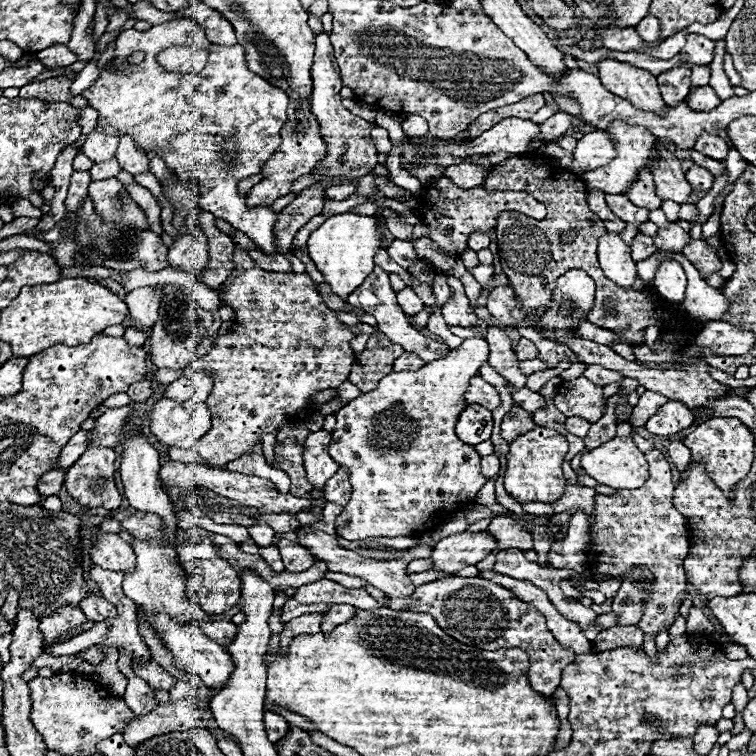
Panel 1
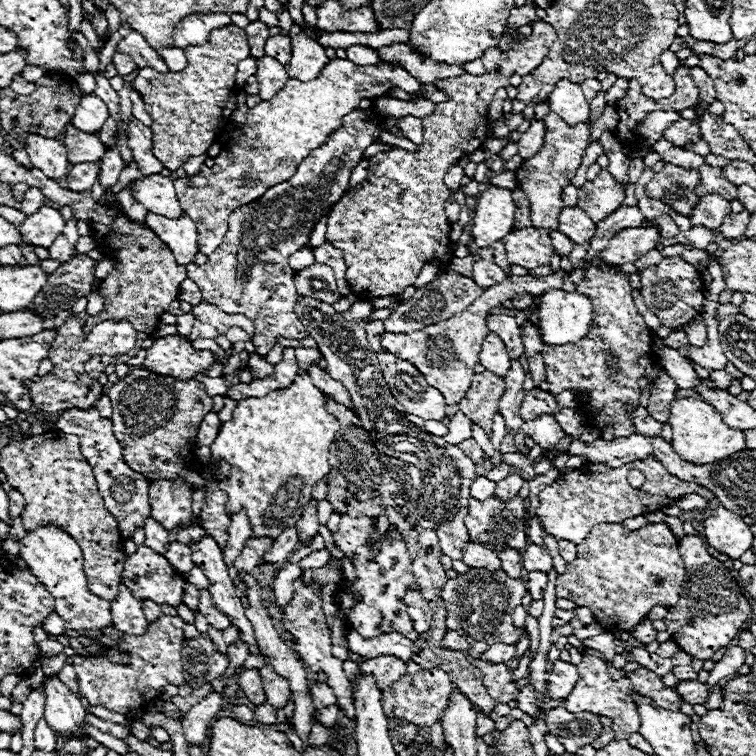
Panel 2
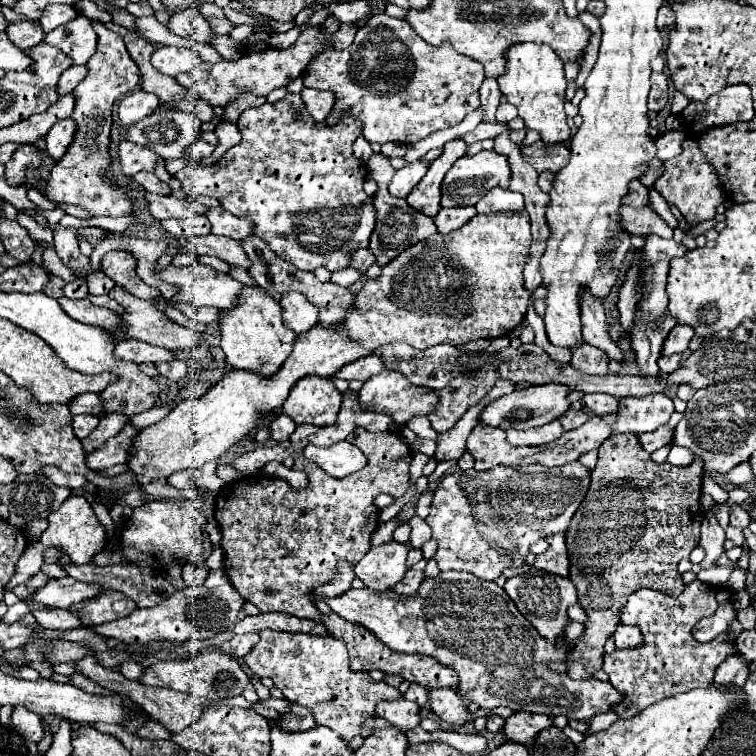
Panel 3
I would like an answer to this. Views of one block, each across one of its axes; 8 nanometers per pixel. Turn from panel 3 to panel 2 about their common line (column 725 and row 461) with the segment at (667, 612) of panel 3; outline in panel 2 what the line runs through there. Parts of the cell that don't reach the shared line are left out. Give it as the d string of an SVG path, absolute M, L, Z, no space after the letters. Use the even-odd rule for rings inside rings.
M648 456L646 460L636 460L630 465L631 468L610 468L605 464L594 466L592 463L585 463L579 469L560 474L558 484L552 484L540 492L540 506L536 514L542 522L542 528L556 540L570 540L574 544L580 544L596 524L620 524L630 516L658 512L684 494L700 494L706 500L716 498L708 488L676 478L652 456ZM633 469L640 470L646 476L646 482L640 488L632 488L628 484L626 476Z

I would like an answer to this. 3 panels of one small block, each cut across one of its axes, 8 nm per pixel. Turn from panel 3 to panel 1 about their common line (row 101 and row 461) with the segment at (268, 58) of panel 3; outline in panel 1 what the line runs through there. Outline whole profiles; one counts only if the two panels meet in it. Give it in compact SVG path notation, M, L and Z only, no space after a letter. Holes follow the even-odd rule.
M236 246L234 250L234 270L230 278L218 286L216 292L236 312L236 320L226 334L214 340L210 352L202 358L194 358L188 368L208 372L214 380L212 394L206 400L212 412L212 428L194 444L194 448L208 466L226 466L258 448L262 434L276 434L280 426L294 424L294 420L306 420L310 410L304 406L310 406L312 394L328 388L336 390L338 384L348 378L354 362L350 344L356 336L336 318L336 312L324 304L316 282L308 274L292 272L284 276L262 270L242 246Z

